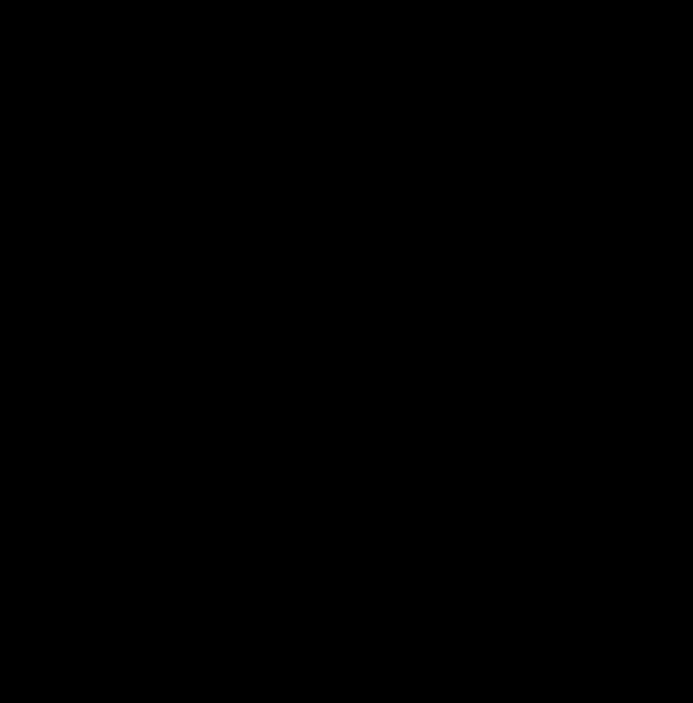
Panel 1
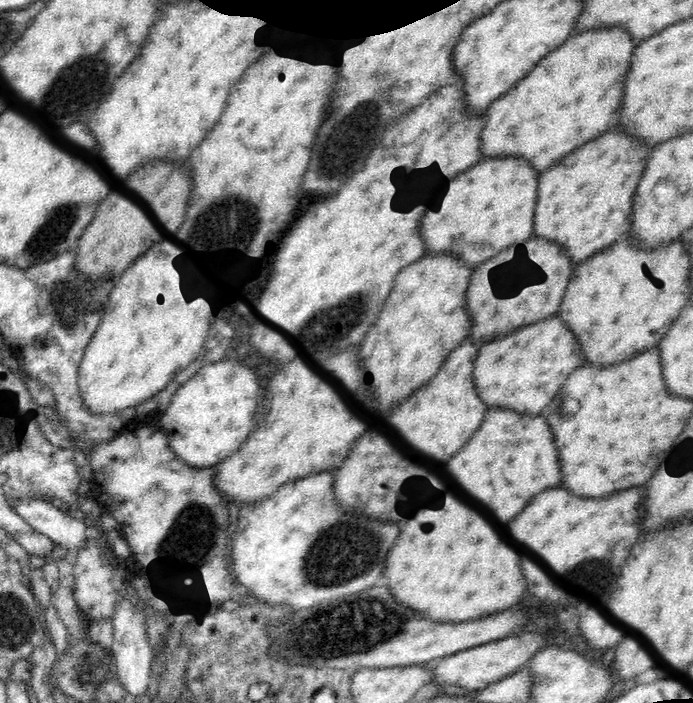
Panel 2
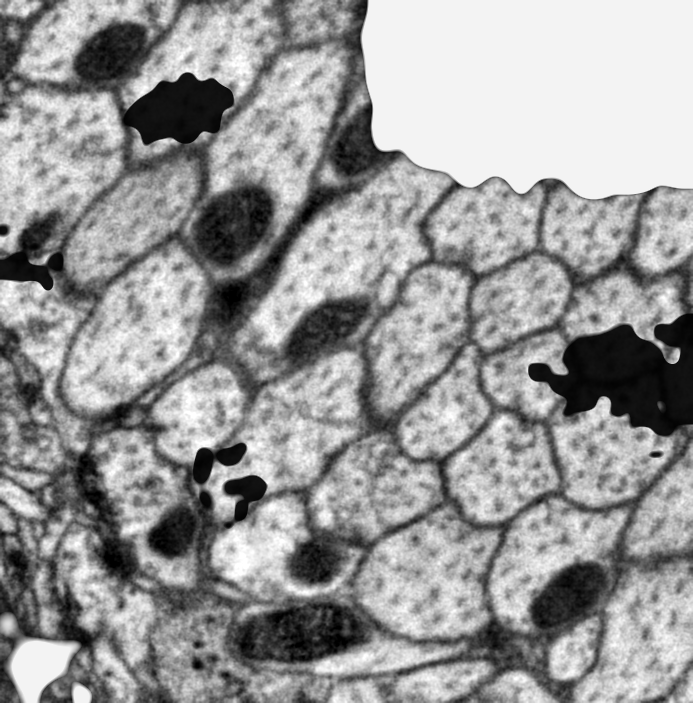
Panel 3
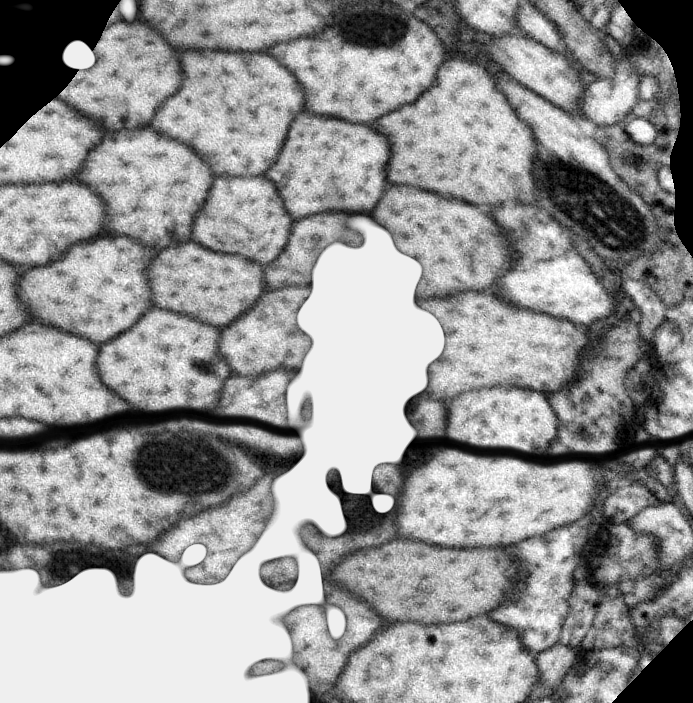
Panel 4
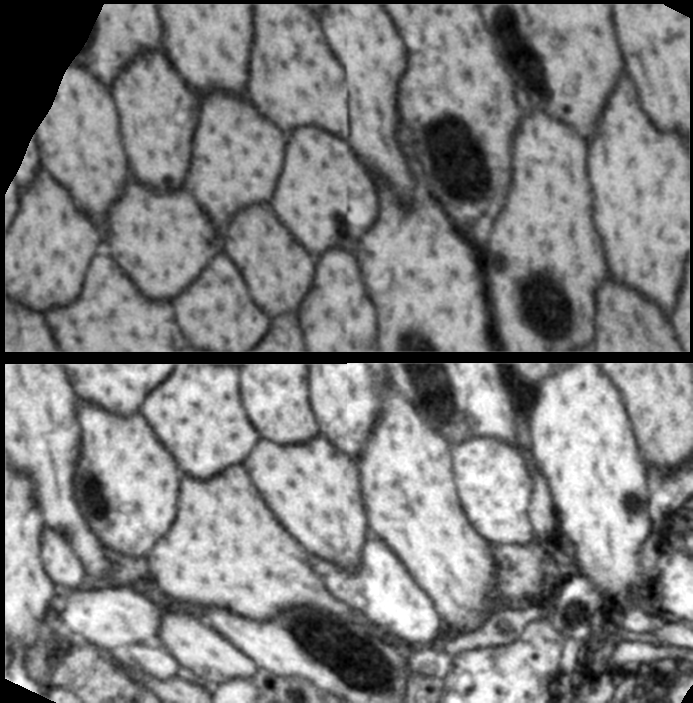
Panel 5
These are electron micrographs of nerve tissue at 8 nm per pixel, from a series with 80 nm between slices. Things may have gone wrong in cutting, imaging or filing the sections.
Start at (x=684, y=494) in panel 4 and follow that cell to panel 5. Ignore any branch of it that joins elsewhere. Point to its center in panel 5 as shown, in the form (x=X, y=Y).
(x=684, y=635)

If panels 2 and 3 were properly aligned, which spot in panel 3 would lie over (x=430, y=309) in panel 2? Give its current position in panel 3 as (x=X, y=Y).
(x=443, y=303)

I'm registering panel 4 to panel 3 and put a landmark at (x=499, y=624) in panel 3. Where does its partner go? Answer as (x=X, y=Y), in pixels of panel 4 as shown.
(x=434, y=55)

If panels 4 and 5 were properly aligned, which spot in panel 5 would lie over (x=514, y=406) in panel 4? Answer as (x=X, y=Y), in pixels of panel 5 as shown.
(x=481, y=503)

